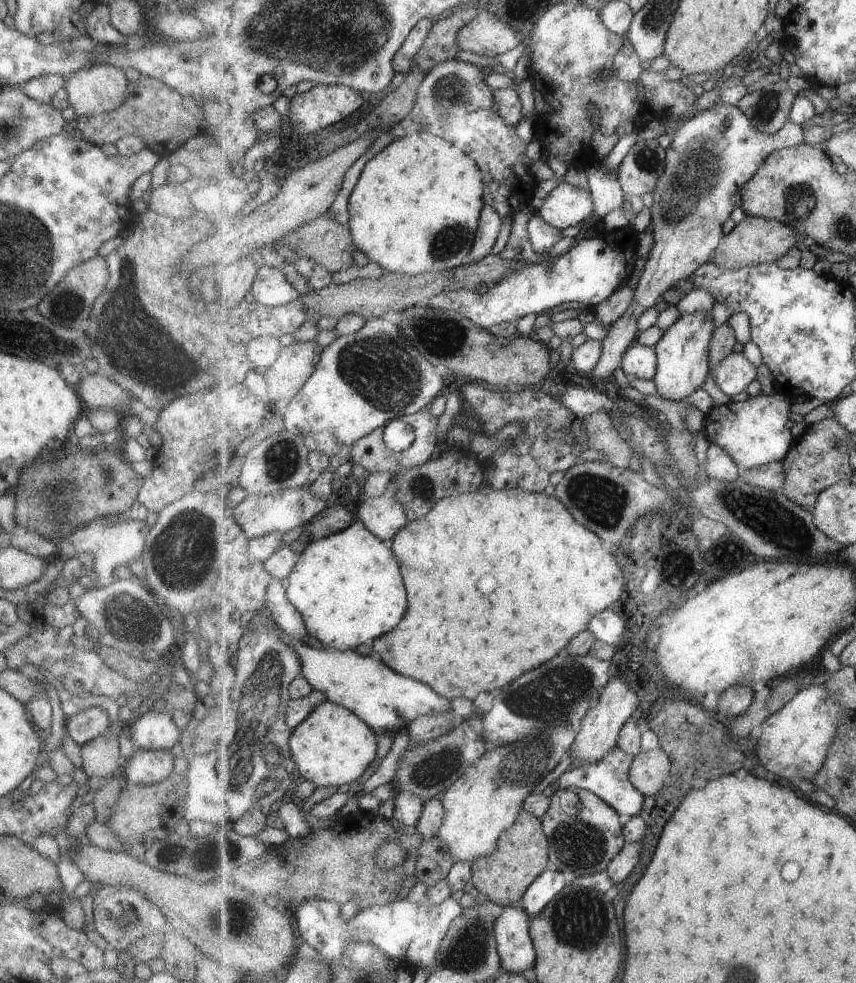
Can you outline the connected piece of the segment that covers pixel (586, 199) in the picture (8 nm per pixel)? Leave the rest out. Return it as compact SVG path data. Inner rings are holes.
M571 183L557 185L545 198L537 213L557 228L569 230L595 214L594 192L583 190Z

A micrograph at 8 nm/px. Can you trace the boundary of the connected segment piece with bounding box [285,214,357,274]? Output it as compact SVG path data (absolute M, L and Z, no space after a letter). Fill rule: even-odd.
M330 214L303 225L297 232L289 234L285 242L334 274L355 264L353 252L357 248L352 230L349 224L339 224Z

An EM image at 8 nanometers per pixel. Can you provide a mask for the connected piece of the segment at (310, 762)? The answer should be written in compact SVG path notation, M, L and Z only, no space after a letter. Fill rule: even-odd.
M329 700L315 710L294 729L290 738L292 759L300 774L320 786L337 786L339 791L350 789L371 762L377 758L376 732L354 711Z

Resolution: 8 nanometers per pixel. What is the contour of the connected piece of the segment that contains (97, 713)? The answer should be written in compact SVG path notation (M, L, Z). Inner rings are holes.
M88 707L64 719L65 734L78 745L101 734L110 725L107 713L99 707Z

